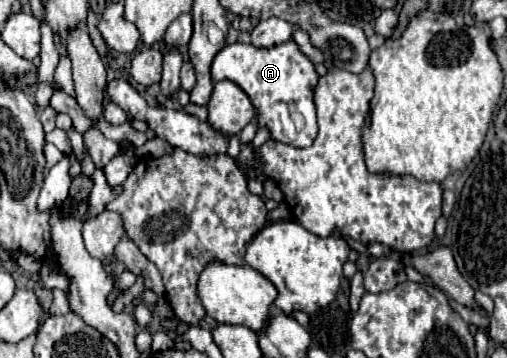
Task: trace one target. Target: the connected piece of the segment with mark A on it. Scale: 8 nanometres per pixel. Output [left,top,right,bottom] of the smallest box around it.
[212,40,318,148]

